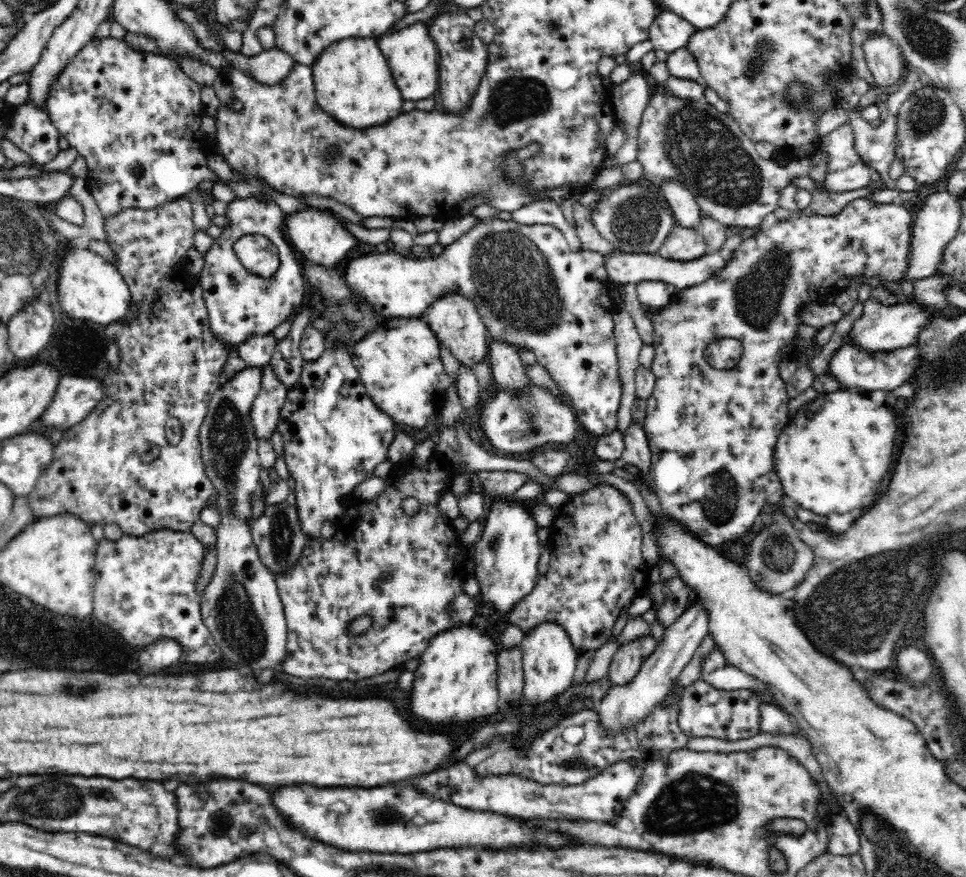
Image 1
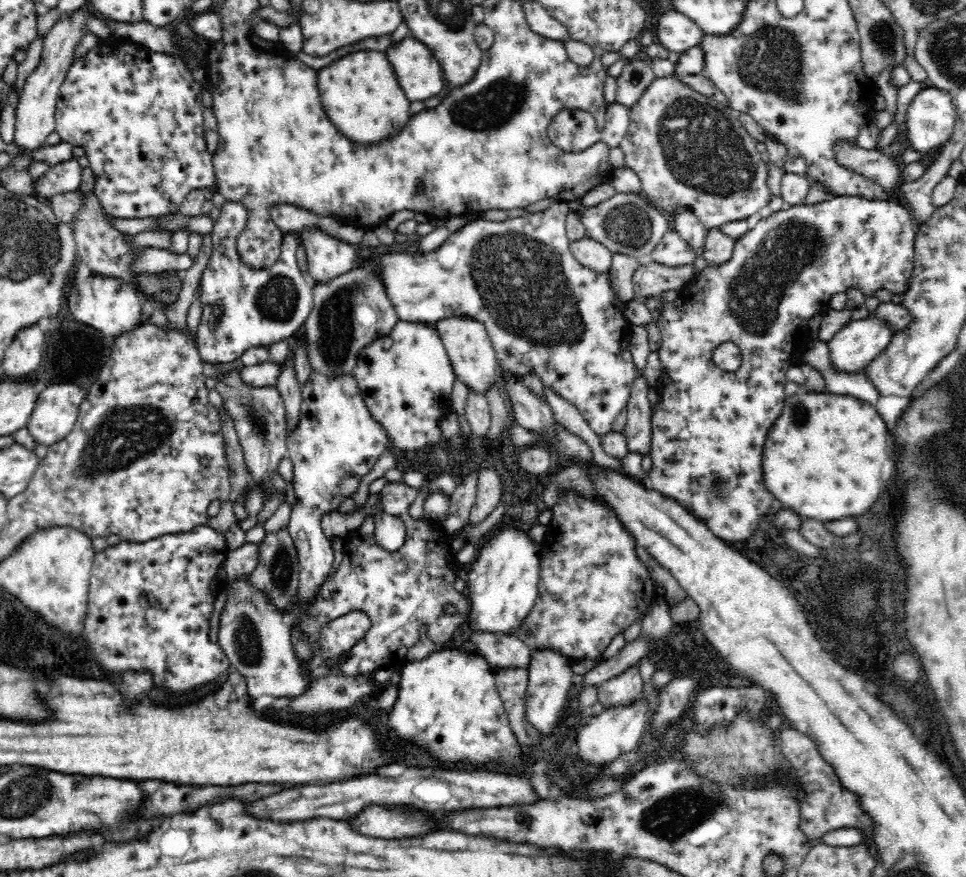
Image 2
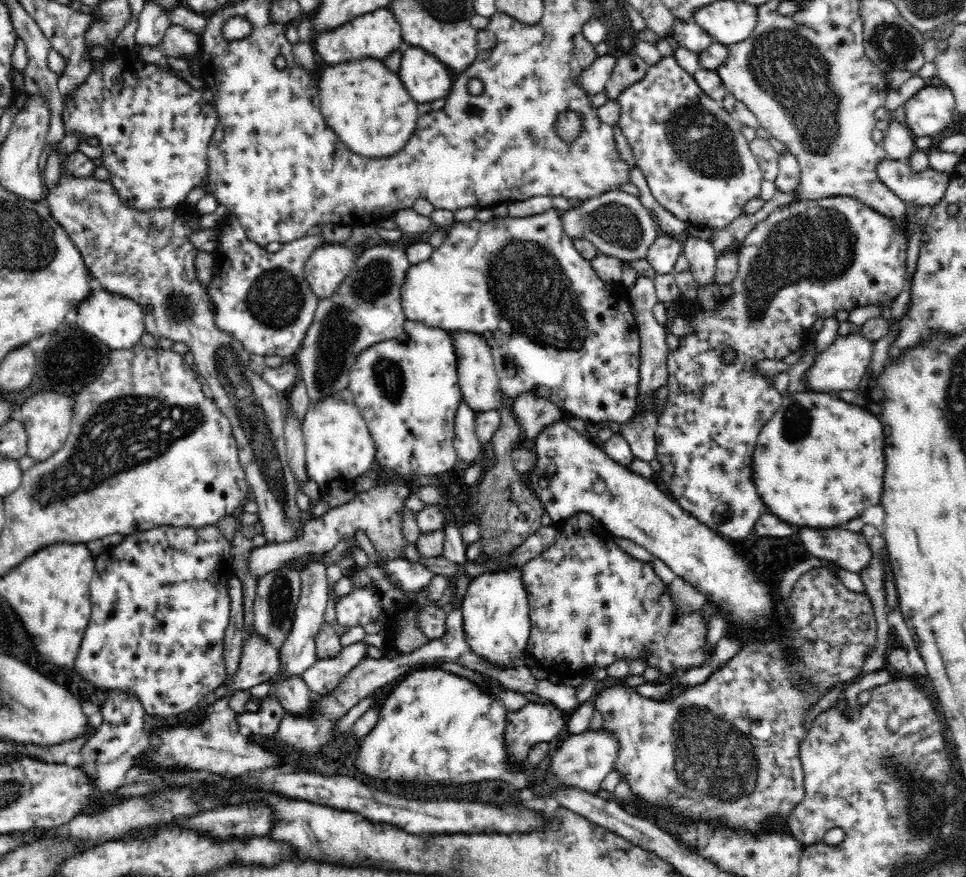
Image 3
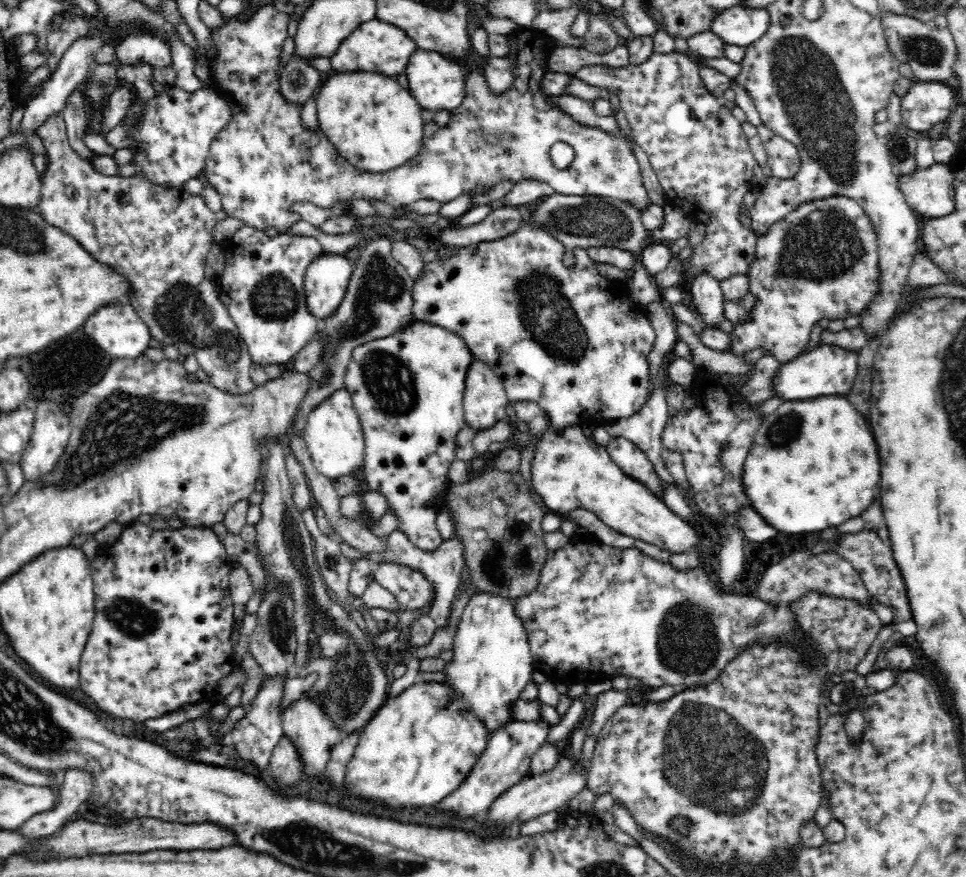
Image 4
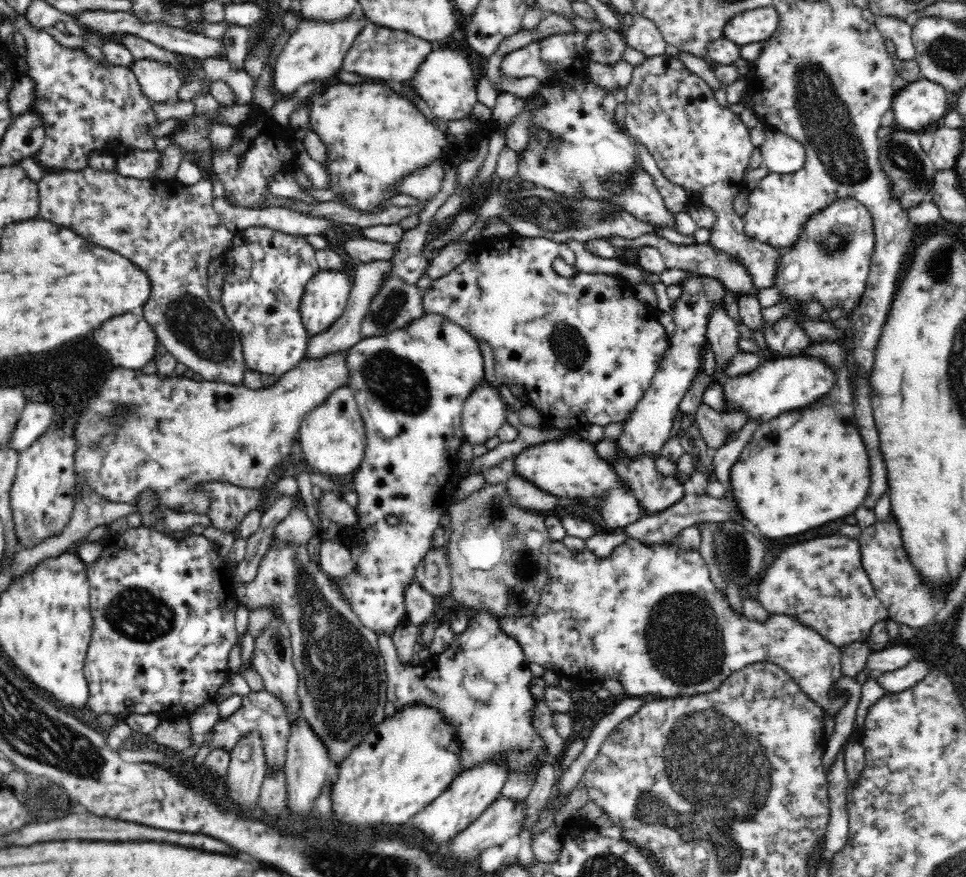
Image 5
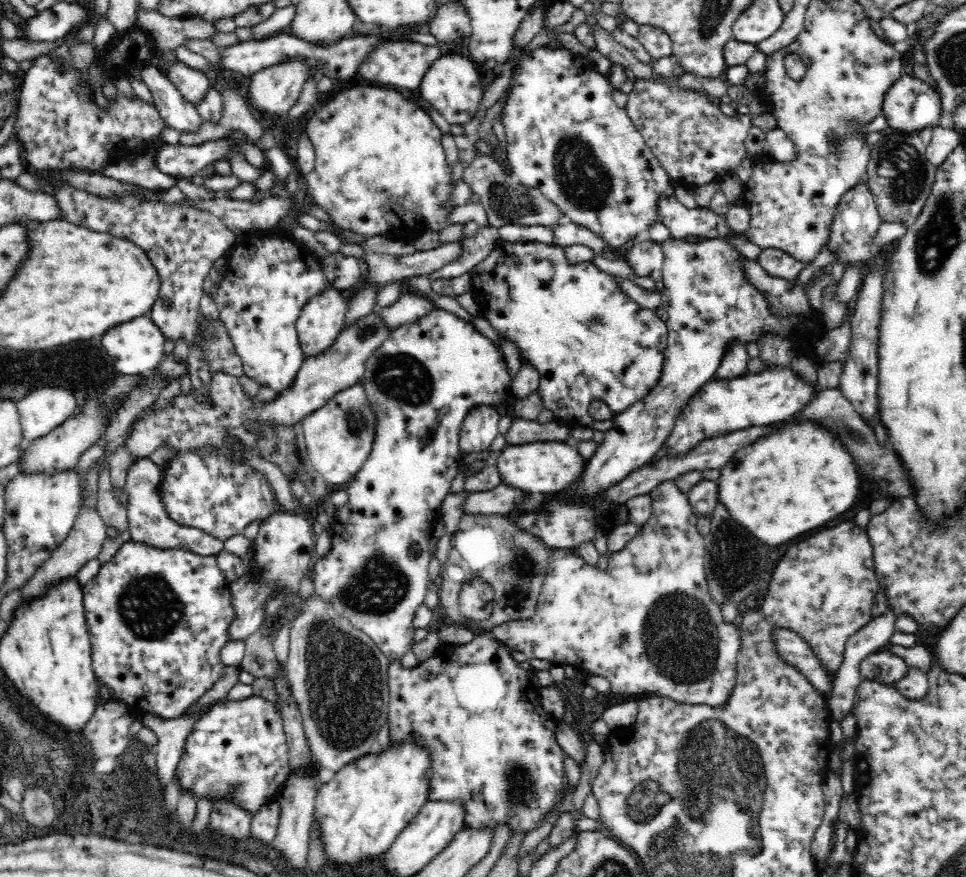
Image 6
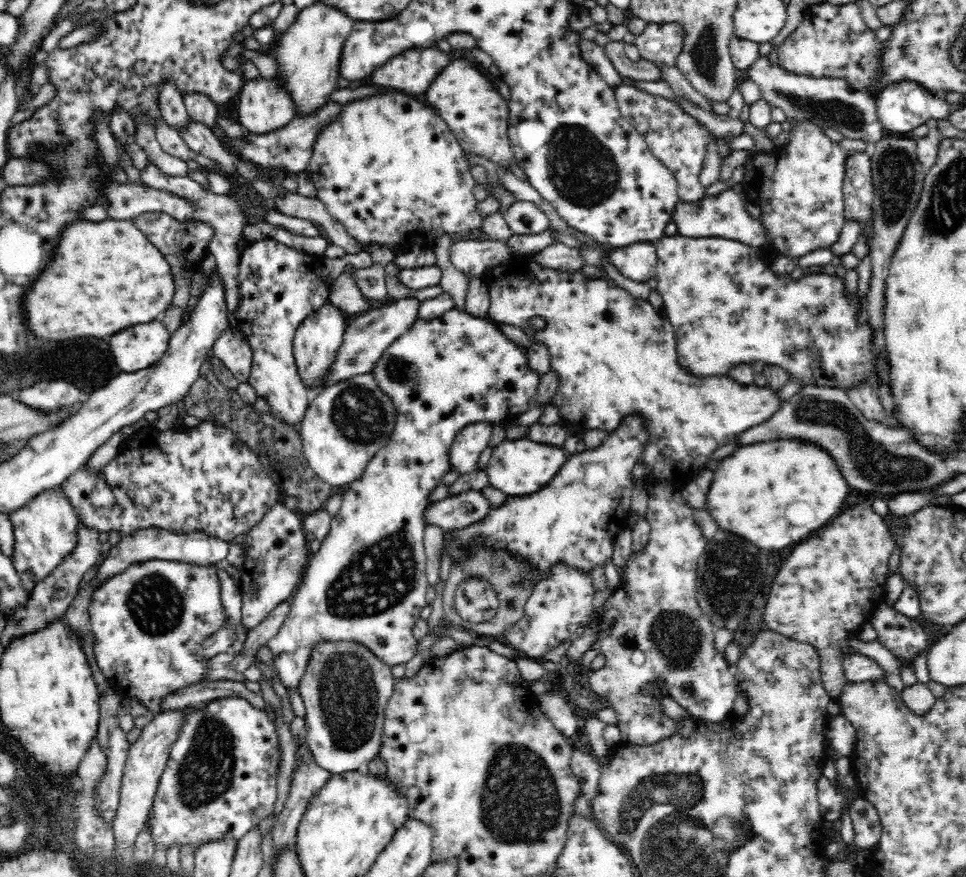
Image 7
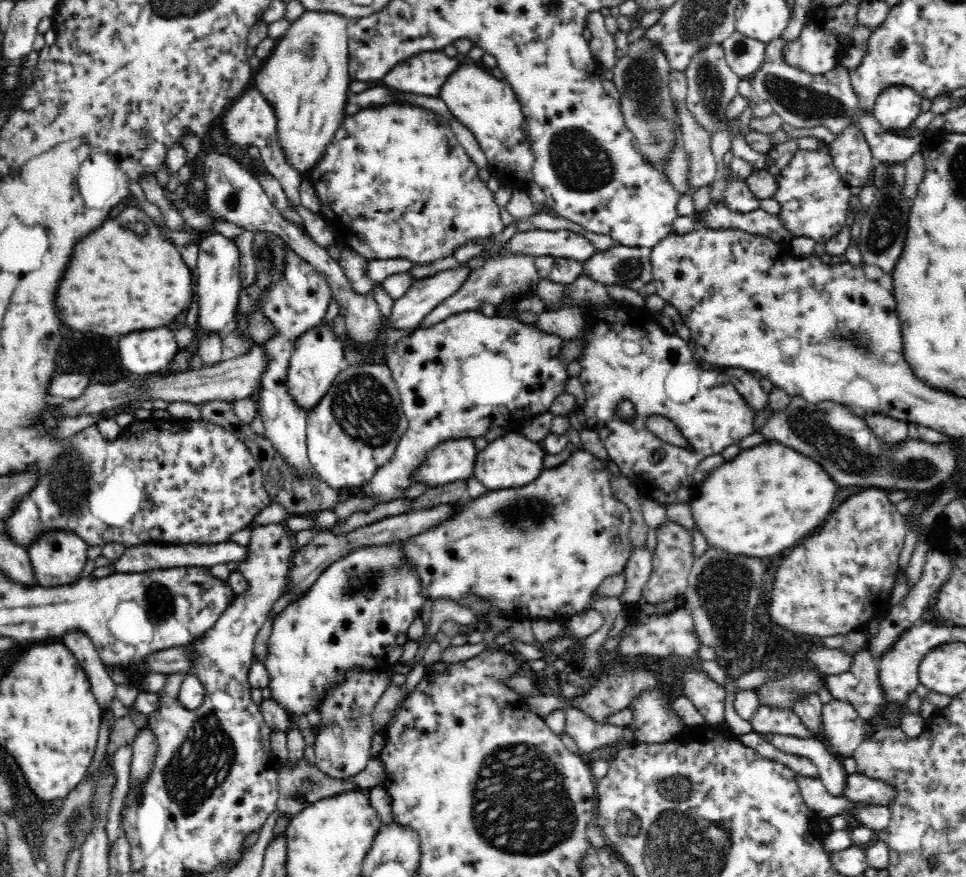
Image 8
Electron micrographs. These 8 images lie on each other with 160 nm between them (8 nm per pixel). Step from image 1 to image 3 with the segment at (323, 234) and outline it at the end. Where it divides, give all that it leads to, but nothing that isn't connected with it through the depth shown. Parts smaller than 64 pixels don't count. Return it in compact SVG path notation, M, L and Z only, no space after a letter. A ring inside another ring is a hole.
M324 243L312 251L304 272L319 300L336 292L338 284L348 276L356 260L357 255L350 246Z

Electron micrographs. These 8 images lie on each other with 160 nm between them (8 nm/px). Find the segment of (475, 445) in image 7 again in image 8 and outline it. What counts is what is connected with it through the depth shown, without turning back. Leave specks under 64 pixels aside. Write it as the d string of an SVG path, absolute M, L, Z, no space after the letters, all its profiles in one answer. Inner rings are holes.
M475 439L448 440L434 448L417 470L415 482L435 487L472 477L479 453L475 448Z

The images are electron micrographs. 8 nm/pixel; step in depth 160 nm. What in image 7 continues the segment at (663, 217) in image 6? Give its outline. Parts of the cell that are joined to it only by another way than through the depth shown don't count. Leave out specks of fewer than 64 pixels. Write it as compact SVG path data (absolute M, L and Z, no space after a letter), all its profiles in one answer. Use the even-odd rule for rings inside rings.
M735 184L717 196L707 196L696 202L679 201L676 204L672 221L676 224L677 233L687 238L723 237L736 240L750 247L761 248L767 245L767 233L758 219L754 220L744 208L746 195L740 184Z

